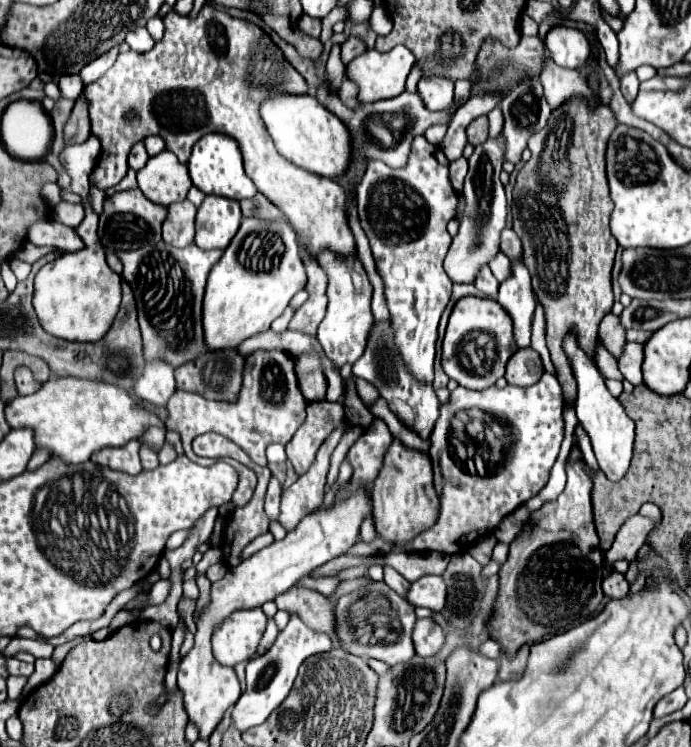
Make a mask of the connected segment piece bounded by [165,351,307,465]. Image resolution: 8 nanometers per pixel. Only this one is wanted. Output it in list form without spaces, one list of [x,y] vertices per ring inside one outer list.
[[[255,351],[245,363],[243,387],[237,403],[225,401],[209,401],[197,393],[175,391],[167,403],[167,421],[165,427],[169,431],[177,431],[181,435],[181,443],[185,455],[197,465],[213,465],[213,459],[197,457],[191,449],[191,441],[197,435],[215,431],[219,435],[229,437],[237,443],[255,463],[267,463],[265,449],[271,443],[287,443],[299,425],[305,421],[307,401],[299,391],[293,357],[283,351]]]

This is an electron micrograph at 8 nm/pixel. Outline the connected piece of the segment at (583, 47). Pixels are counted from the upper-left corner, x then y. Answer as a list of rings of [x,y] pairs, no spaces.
[[[553,27],[545,37],[545,47],[549,57],[567,69],[579,69],[591,55],[587,37],[581,31],[569,27]]]

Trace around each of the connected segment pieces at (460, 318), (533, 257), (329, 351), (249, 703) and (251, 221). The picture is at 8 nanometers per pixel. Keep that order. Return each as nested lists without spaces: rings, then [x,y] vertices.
[[[463,297],[455,303],[443,339],[443,357],[441,357],[443,371],[451,379],[473,391],[487,389],[505,375],[505,365],[515,351],[517,345],[513,341],[511,317],[497,301]]]
[[[579,97],[567,101],[563,107],[551,113],[547,127],[529,139],[529,149],[533,155],[517,175],[517,183],[513,189],[513,203],[511,203],[513,231],[523,241],[525,267],[529,269],[533,291],[545,309],[547,349],[551,351],[551,361],[555,365],[557,379],[563,387],[565,403],[575,401],[577,383],[571,371],[571,363],[563,351],[563,339],[571,331],[575,331],[579,347],[593,359],[595,343],[599,343],[599,333],[597,333],[599,319],[603,319],[603,315],[607,315],[607,311],[611,311],[613,307],[611,269],[615,263],[617,241],[609,231],[613,201],[609,197],[609,185],[605,175],[605,147],[617,121],[607,105],[601,103],[597,109],[589,109],[587,105],[589,103]]]
[[[323,251],[319,257],[319,265],[329,277],[329,287],[327,287],[327,315],[319,325],[317,339],[325,351],[325,357],[331,361],[331,365],[339,371],[343,365],[353,365],[365,351],[367,347],[367,335],[371,333],[371,323],[373,323],[373,313],[371,313],[371,283],[367,279],[367,273],[357,257],[343,259],[337,253]]]
[[[291,615],[287,627],[283,631],[279,631],[271,649],[263,657],[251,659],[247,663],[247,691],[239,697],[237,705],[233,707],[233,725],[239,731],[247,731],[249,727],[261,725],[271,715],[271,711],[275,711],[275,707],[279,707],[283,703],[283,699],[289,695],[301,663],[307,657],[311,657],[315,653],[323,653],[327,649],[331,649],[331,645],[325,647],[321,641],[321,635],[311,631],[299,619],[299,615]]]
[[[255,217],[243,219],[237,235],[231,239],[229,247],[225,249],[223,257],[215,263],[207,279],[207,291],[203,301],[203,329],[205,329],[207,347],[211,351],[237,347],[247,337],[267,331],[271,323],[285,311],[291,297],[305,287],[305,283],[307,283],[307,273],[299,257],[297,233],[293,231],[293,227],[283,219],[277,219],[275,223],[255,219]]]

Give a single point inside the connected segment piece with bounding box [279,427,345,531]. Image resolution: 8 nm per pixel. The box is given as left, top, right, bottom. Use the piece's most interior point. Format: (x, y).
(306, 494)

